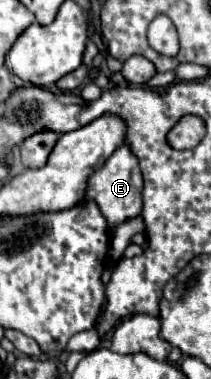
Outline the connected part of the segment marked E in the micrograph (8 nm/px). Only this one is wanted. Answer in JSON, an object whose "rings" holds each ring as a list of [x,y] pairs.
{"rings":[[[122,143],[118,147],[116,153],[112,153],[112,157],[104,163],[104,167],[100,167],[88,181],[88,191],[86,191],[86,201],[94,199],[98,203],[98,207],[102,209],[104,217],[108,219],[110,227],[118,227],[120,221],[124,219],[132,219],[136,215],[140,215],[142,211],[142,173],[140,173],[140,165],[136,155],[132,153],[128,143]]]}

